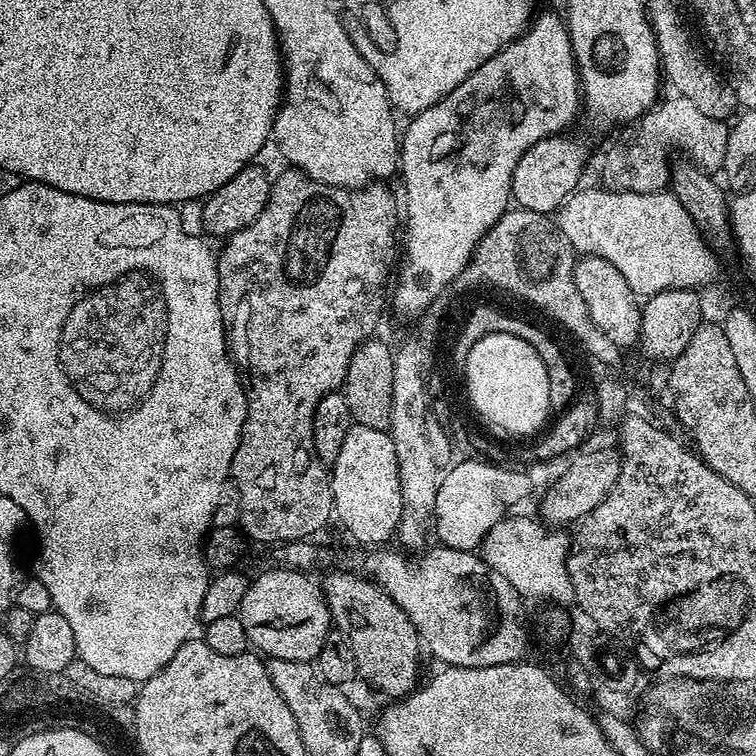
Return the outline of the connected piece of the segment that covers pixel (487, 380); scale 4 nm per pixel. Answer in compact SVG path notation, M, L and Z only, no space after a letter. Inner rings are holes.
M490 334L474 342L470 354L462 362L462 373L470 382L469 393L476 400L477 415L489 414L492 420L499 422L503 428L511 433L519 433L524 438L535 437L549 423L550 382L546 374L546 366L542 358L538 358L534 346L522 342L522 338L514 338L514 334Z

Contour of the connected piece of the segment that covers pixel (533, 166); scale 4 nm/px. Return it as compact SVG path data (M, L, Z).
M561 134L542 138L522 154L518 166L514 166L512 179L512 200L521 208L552 214L559 209L565 200L580 184L580 175L584 172L584 163L588 152L572 137L572 134Z

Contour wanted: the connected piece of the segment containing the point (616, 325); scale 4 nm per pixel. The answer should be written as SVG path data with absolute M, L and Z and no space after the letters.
M580 256L572 268L572 281L576 292L584 304L585 310L590 314L594 326L610 338L622 350L635 349L640 343L640 310L641 301L634 290L630 290L630 282L606 262L606 258L597 256Z

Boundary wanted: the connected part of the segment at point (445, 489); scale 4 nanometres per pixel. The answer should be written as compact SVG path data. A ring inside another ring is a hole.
M484 458L453 463L449 472L440 477L438 498L434 513L434 536L441 545L454 550L468 551L479 549L484 543L490 526L504 519L513 511L519 500L528 496L528 476L524 470L505 471L497 463Z

